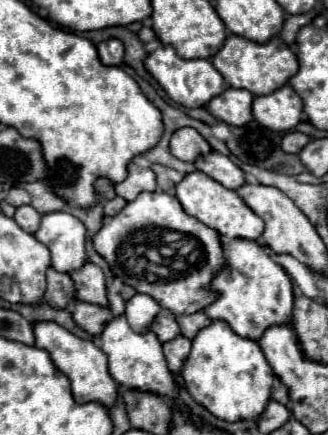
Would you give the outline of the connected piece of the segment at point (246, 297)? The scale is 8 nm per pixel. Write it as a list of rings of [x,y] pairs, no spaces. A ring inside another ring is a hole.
[[[245,238],[225,240],[221,246],[225,252],[225,264],[205,286],[207,290],[217,292],[217,298],[205,306],[203,312],[211,320],[225,320],[235,334],[251,340],[259,340],[261,334],[273,324],[289,322],[293,310],[291,278],[271,260],[267,248]]]

